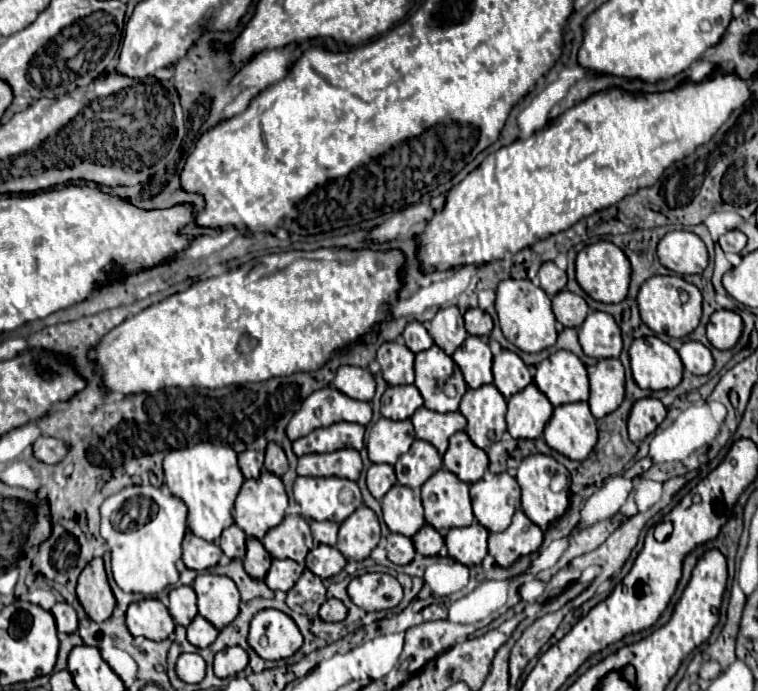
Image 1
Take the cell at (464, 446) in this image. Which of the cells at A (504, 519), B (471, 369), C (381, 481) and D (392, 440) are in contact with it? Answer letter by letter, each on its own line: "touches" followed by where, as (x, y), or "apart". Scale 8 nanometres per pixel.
A: touches (479, 479)
B: apart
C: apart
D: apart

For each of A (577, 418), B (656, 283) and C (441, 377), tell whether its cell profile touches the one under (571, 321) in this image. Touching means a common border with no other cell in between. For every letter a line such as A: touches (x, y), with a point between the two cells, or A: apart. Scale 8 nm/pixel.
A: apart
B: apart
C: apart

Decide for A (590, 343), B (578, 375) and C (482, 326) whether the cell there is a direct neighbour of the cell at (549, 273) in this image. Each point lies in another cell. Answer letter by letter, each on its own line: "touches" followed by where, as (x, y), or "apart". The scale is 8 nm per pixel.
A: apart
B: apart
C: apart

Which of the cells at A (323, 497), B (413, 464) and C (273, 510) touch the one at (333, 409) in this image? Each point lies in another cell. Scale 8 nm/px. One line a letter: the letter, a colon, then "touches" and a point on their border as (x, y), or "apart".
A: apart
B: apart
C: apart

